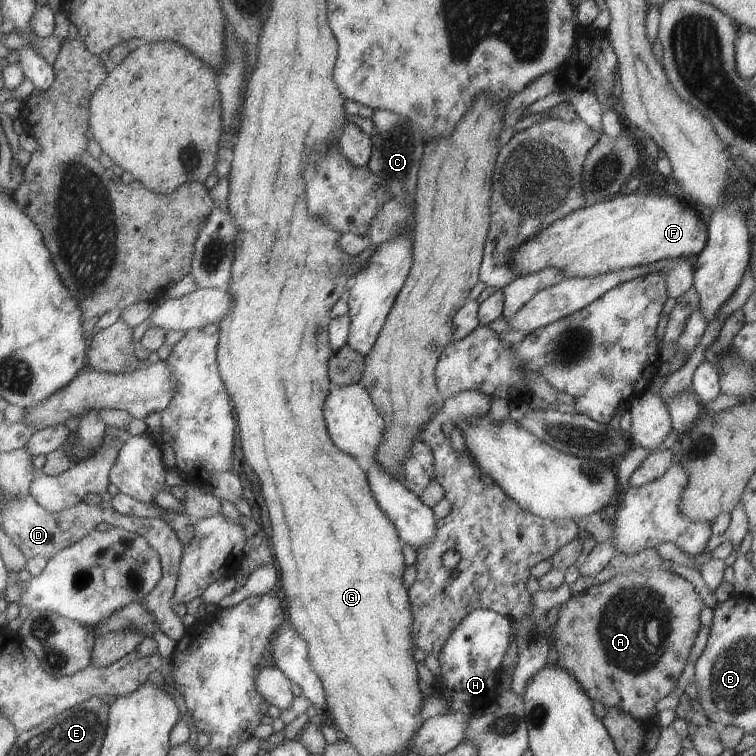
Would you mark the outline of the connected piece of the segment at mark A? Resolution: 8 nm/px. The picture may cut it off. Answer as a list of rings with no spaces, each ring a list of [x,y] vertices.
[[[667,569],[632,570],[632,572],[624,573],[622,576],[616,576],[616,578],[612,578],[608,582],[604,582],[604,584],[593,584],[578,596],[572,595],[568,602],[558,605],[558,621],[554,627],[556,640],[553,642],[556,644],[556,650],[558,650],[557,664],[560,664],[564,670],[573,673],[574,678],[588,692],[588,696],[592,698],[593,702],[602,702],[606,709],[620,708],[622,712],[628,712],[632,718],[642,720],[646,725],[649,725],[651,720],[657,716],[656,702],[671,694],[676,688],[678,678],[680,678],[682,671],[686,667],[688,656],[690,656],[692,646],[694,646],[694,640],[696,640],[696,636],[700,631],[700,612],[702,612],[703,608],[704,602],[697,588],[688,579],[682,578]]]

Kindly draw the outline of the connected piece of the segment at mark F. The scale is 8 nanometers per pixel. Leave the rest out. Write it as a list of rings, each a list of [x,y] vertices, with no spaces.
[[[638,191],[620,192],[607,201],[600,201],[591,207],[582,207],[570,214],[552,222],[526,240],[510,258],[510,266],[516,270],[518,276],[536,274],[545,268],[558,268],[564,272],[564,278],[582,278],[600,276],[624,268],[649,265],[652,262],[680,256],[696,256],[704,250],[708,238],[709,224],[707,224],[692,206],[684,204],[672,194],[640,194]]]

